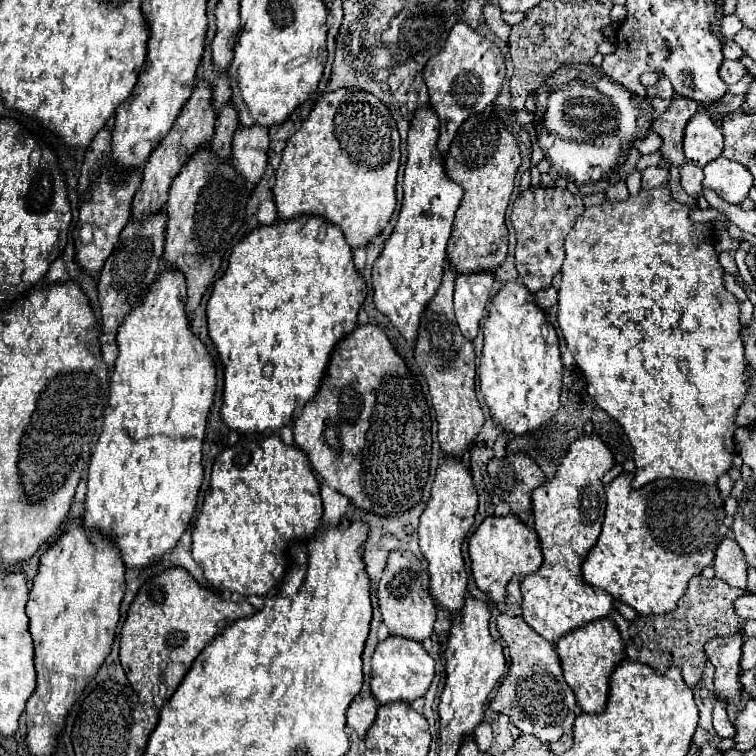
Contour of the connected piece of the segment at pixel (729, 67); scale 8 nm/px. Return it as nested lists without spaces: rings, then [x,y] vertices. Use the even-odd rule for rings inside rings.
[[[723,61],[721,69],[719,69],[719,75],[721,79],[727,83],[727,85],[733,85],[737,81],[741,81],[741,77],[747,73],[747,69],[743,67],[741,61]]]

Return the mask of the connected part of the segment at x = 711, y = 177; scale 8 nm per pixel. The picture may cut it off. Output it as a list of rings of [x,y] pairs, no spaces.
[[[725,157],[711,161],[703,171],[703,187],[711,187],[723,201],[733,205],[739,205],[753,187],[753,177],[749,175],[747,167]]]

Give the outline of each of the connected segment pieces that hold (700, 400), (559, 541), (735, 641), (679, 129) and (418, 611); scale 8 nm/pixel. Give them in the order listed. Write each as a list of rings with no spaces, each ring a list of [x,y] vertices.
[[[653,187],[641,189],[637,195],[631,195],[621,203],[603,203],[591,209],[577,219],[575,227],[569,231],[565,239],[565,263],[561,267],[561,287],[559,287],[559,303],[557,303],[557,323],[565,337],[569,351],[575,357],[577,367],[583,371],[587,379],[587,393],[595,399],[595,403],[607,411],[613,419],[617,419],[633,445],[633,461],[637,465],[633,487],[639,489],[655,479],[693,479],[701,483],[715,483],[731,467],[731,459],[735,455],[735,417],[737,409],[743,403],[747,393],[745,379],[745,357],[743,357],[743,337],[739,325],[739,299],[725,289],[723,273],[725,269],[719,265],[719,253],[715,251],[713,241],[713,225],[711,223],[695,223],[689,217],[691,207],[679,203],[671,197],[669,187]]]
[[[581,437],[571,443],[551,481],[537,487],[531,495],[535,531],[541,539],[543,565],[533,577],[521,583],[523,619],[543,639],[555,643],[565,633],[607,617],[613,609],[613,597],[583,581],[581,563],[593,549],[605,517],[605,489],[601,477],[615,465],[609,447],[599,437]]]
[[[743,633],[713,637],[705,643],[705,655],[715,667],[715,695],[725,703],[739,705],[741,681],[739,681],[739,659],[745,643]]]
[[[677,97],[667,111],[653,121],[653,131],[663,139],[661,153],[667,159],[667,163],[681,167],[685,161],[683,155],[683,131],[689,119],[699,111],[699,103],[693,103],[693,99]]]
[[[401,549],[389,553],[389,565],[379,581],[377,597],[379,597],[383,623],[389,627],[391,635],[407,637],[413,641],[423,641],[431,637],[433,623],[437,617],[437,607],[429,593],[429,573],[417,555]]]

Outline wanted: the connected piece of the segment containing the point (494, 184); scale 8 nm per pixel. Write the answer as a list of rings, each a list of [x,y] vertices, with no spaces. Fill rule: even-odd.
[[[483,111],[483,113],[477,113],[473,117],[469,117],[457,131],[447,155],[445,155],[445,171],[447,171],[447,177],[457,181],[463,189],[465,189],[465,195],[461,199],[461,205],[455,213],[455,221],[453,221],[453,233],[451,233],[451,239],[449,239],[449,245],[447,245],[447,255],[449,255],[449,263],[457,269],[457,273],[479,273],[479,271],[493,271],[497,269],[505,257],[507,257],[507,227],[505,227],[505,211],[507,211],[507,205],[509,205],[509,199],[511,199],[511,191],[513,191],[513,183],[515,183],[515,175],[517,175],[517,169],[521,165],[521,155],[519,155],[519,147],[517,147],[517,141],[515,137],[507,131],[503,119],[495,113],[495,111]]]

